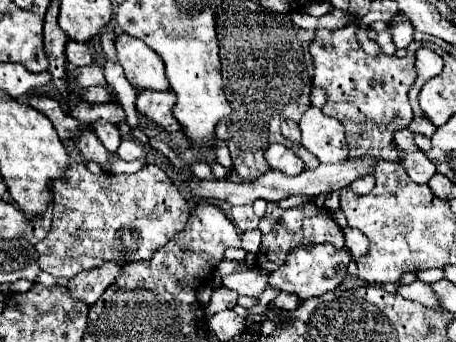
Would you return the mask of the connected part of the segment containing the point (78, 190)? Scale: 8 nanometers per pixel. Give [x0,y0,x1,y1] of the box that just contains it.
[35,163,191,277]

